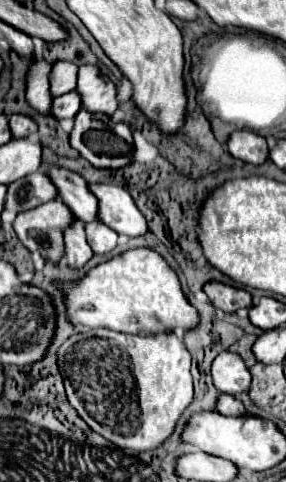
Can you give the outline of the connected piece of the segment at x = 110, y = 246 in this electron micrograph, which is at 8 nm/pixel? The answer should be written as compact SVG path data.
M102 222L86 224L86 236L88 236L88 244L92 246L92 250L96 254L100 254L100 256L108 254L108 252L112 252L116 248L118 234L112 228L104 226Z

